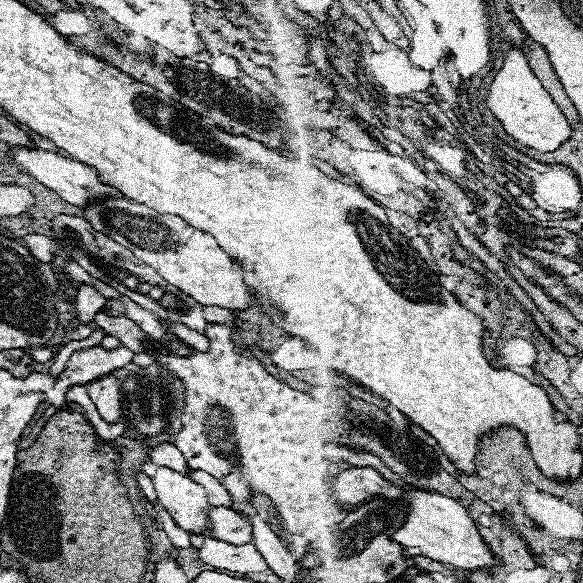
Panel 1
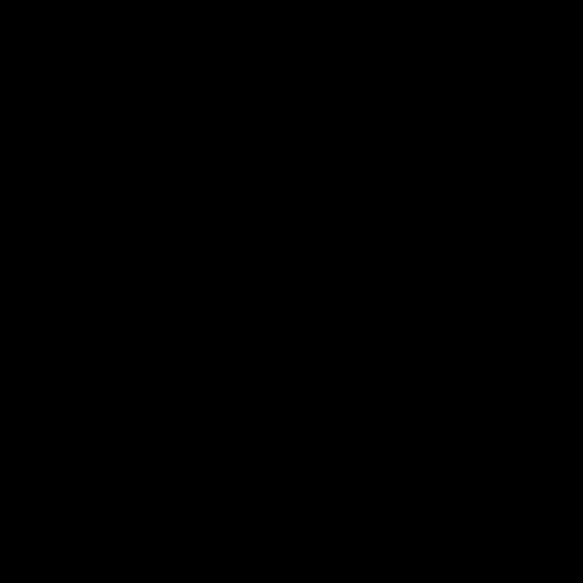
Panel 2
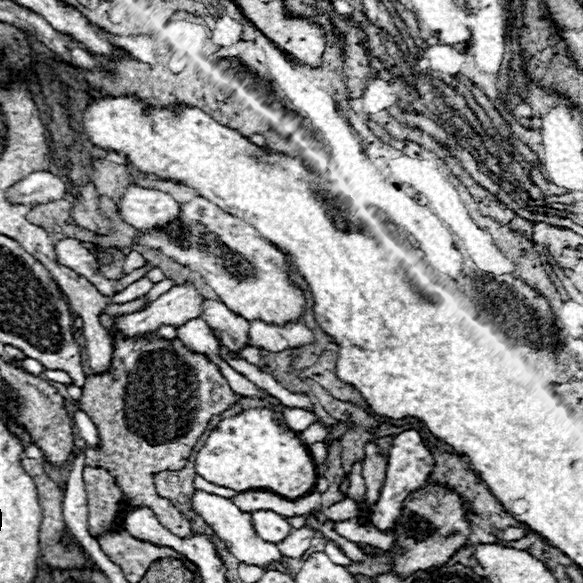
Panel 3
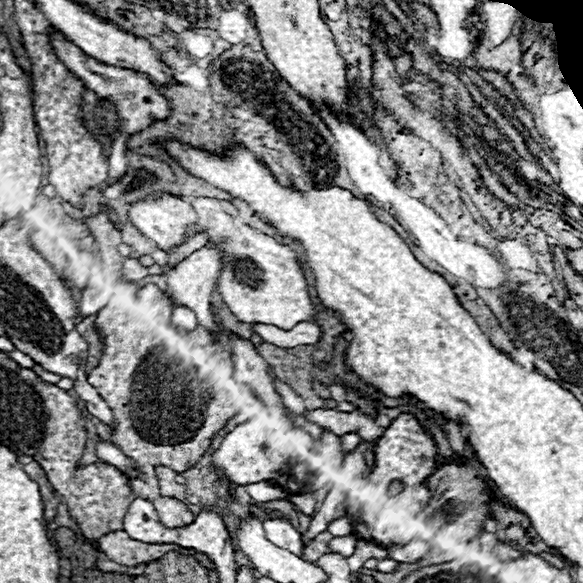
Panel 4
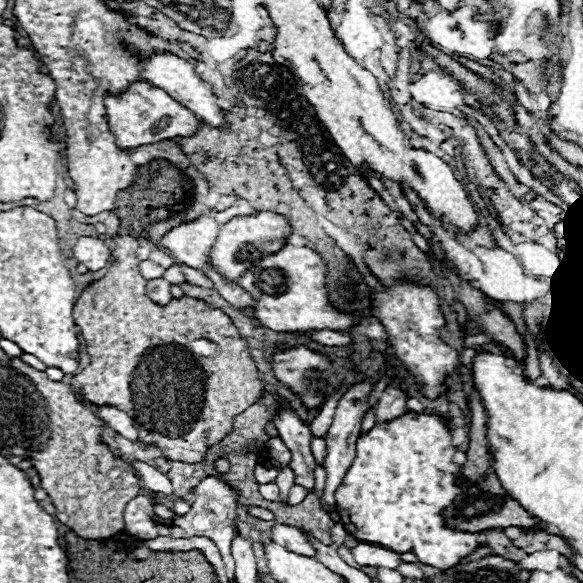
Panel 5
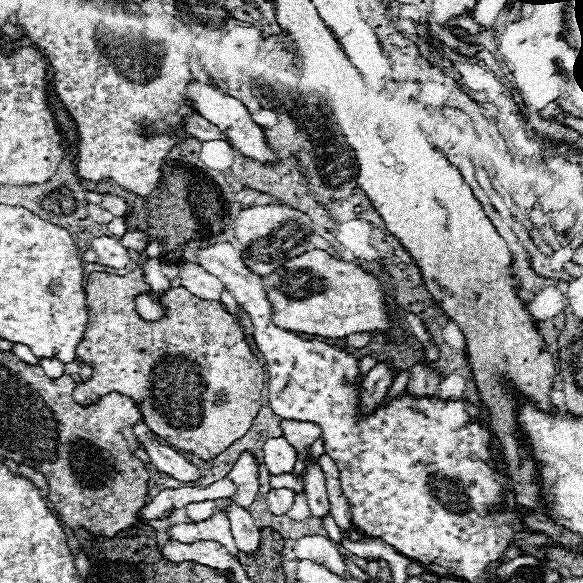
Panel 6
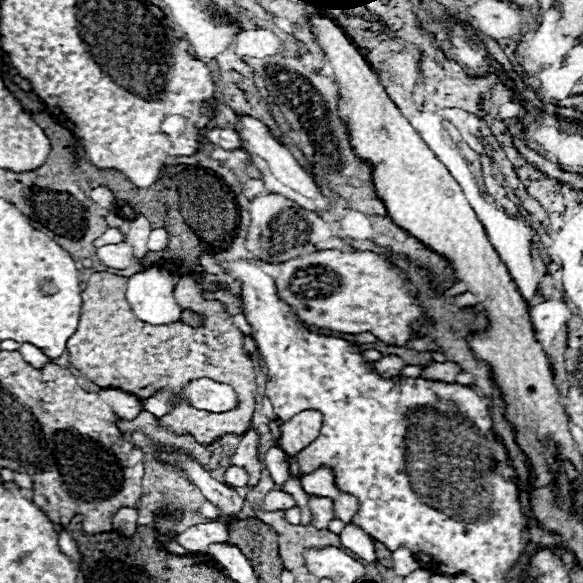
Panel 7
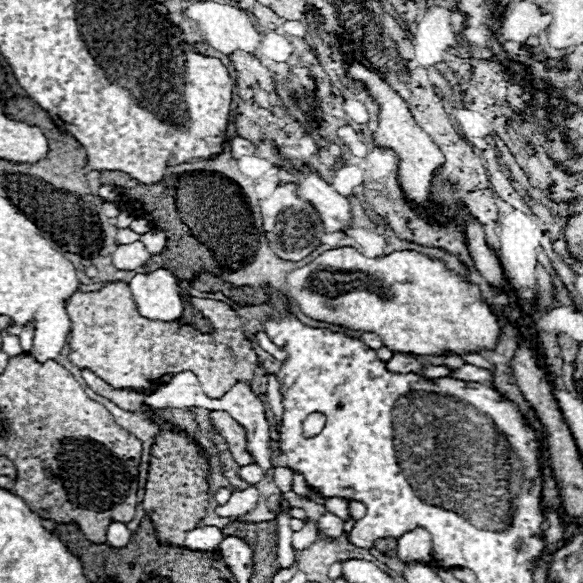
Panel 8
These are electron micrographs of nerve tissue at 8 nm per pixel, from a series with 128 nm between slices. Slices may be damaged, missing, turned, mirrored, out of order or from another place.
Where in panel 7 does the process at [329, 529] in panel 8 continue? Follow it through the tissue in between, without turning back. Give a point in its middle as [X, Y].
[321, 508]

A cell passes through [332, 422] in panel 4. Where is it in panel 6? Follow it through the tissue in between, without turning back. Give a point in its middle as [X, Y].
[423, 381]

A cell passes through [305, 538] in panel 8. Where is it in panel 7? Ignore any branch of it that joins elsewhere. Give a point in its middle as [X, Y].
[293, 486]

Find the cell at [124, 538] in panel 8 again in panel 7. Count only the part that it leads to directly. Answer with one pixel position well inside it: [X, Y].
[125, 521]

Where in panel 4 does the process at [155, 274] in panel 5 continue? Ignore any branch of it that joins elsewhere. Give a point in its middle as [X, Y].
[132, 269]

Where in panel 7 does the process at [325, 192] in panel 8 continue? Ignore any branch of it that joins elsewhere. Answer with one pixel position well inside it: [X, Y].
[282, 175]

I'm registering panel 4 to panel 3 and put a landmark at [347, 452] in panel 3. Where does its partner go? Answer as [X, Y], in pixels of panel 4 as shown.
[337, 446]

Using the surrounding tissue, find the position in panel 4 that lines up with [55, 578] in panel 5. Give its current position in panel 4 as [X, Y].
[60, 582]

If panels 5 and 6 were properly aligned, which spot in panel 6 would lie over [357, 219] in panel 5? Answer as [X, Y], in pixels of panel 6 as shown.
[363, 221]

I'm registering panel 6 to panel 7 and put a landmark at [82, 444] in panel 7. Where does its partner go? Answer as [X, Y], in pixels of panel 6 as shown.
[88, 446]

